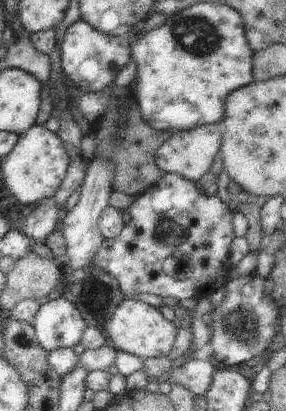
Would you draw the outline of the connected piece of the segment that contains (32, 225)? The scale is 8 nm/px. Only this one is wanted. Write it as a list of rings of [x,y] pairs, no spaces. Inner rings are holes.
[[[55,195],[40,202],[36,208],[24,221],[19,232],[25,233],[31,240],[44,242],[44,240],[55,230],[58,222],[57,213],[60,210]]]

